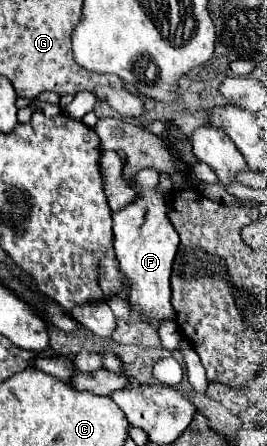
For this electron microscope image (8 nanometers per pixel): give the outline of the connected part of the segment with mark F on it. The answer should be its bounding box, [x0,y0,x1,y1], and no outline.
[113,169,179,323]

